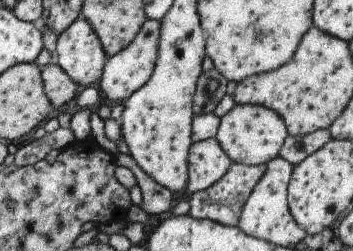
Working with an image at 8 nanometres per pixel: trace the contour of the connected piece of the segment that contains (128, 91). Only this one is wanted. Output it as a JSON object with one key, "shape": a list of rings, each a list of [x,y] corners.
{"shape":[[[148,18],[130,45],[107,60],[97,85],[106,99],[110,101],[127,101],[150,80],[154,72],[156,57],[158,57],[159,38],[160,22]]]}

